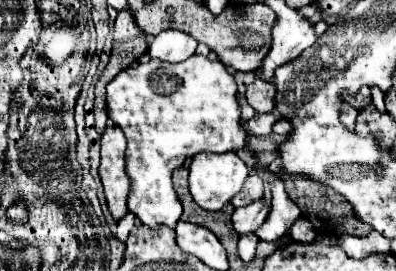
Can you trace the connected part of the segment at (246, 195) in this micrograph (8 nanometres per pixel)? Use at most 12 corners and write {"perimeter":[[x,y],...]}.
{"perimeter":[[250,175],[242,191],[230,201],[250,205],[262,197],[262,177]]}

